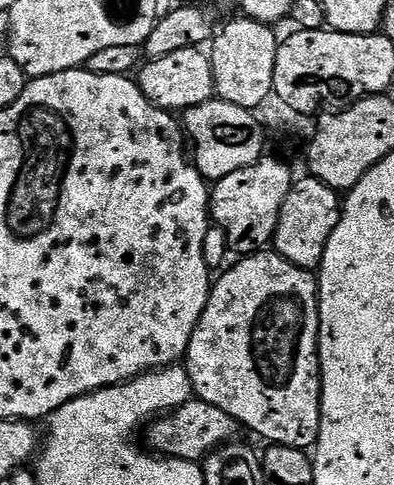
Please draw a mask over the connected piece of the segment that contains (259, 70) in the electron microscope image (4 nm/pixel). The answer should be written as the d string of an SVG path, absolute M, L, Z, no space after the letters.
M237 18L217 29L208 55L212 62L214 74L214 90L217 99L228 102L232 106L253 109L260 105L267 95L274 91L274 75L276 74L276 54L280 36L268 24L255 20Z

